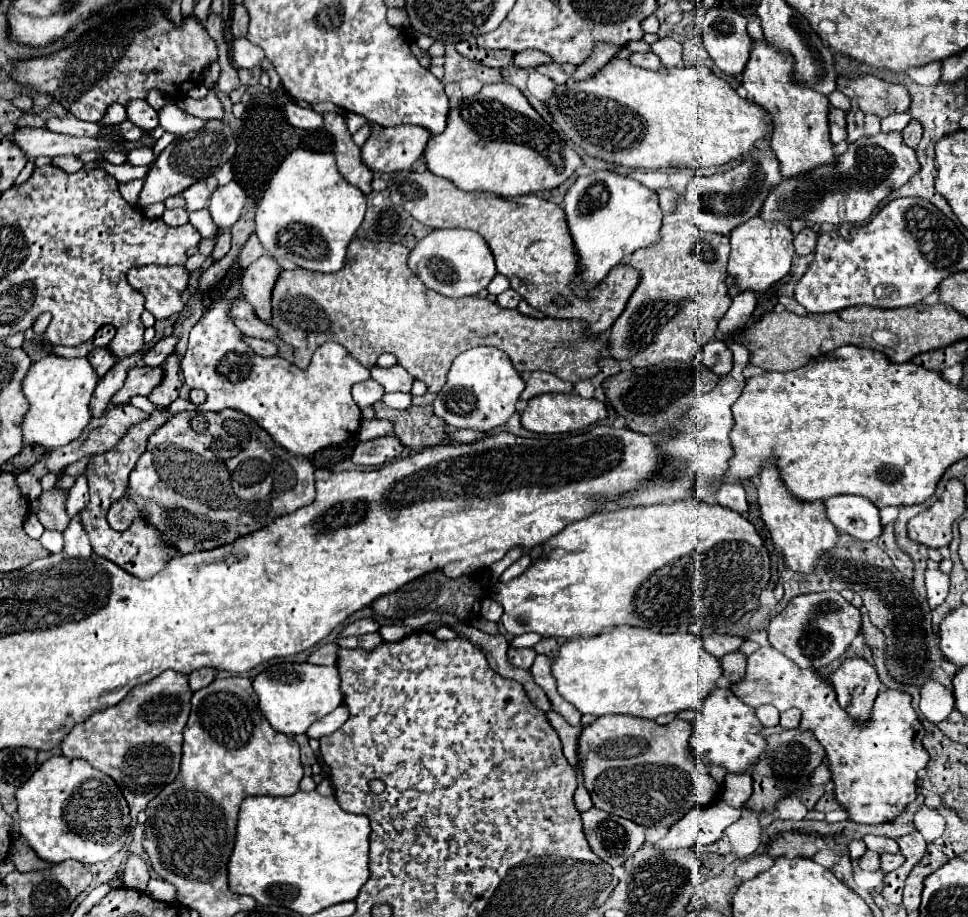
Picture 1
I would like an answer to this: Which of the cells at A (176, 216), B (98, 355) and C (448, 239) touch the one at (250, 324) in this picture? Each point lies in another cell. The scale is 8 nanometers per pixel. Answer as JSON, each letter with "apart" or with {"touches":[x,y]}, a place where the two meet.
{"A":"apart","B":"apart","C":"apart"}

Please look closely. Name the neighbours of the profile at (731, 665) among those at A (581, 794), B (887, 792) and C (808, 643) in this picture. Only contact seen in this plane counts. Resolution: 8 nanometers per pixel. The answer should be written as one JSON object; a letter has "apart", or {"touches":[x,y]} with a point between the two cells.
{"A":"apart","B":{"touches":[745,673]},"C":"apart"}

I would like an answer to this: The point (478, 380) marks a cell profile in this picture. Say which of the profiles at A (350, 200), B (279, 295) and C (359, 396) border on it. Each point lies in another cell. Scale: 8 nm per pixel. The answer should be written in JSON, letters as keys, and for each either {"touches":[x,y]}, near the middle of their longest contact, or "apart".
{"A":"apart","B":{"touches":[475,347]},"C":"apart"}

